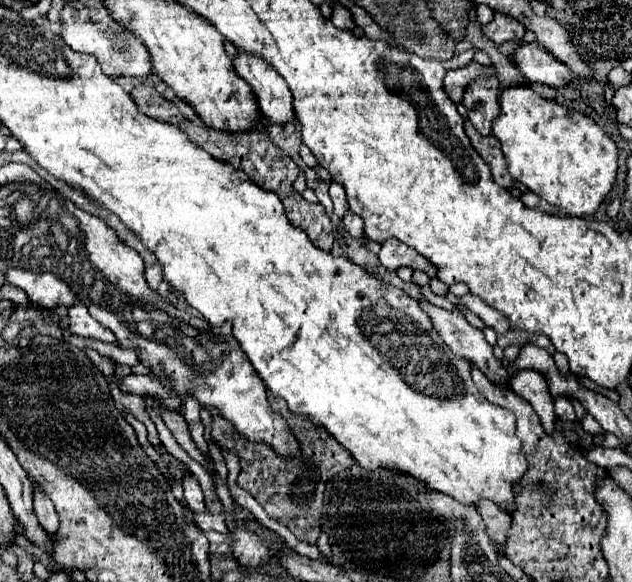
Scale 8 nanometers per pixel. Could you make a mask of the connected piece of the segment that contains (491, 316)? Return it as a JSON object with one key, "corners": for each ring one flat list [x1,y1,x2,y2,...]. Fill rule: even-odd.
{"corners":[[466,294,464,298,454,298,452,302,454,304,464,304,466,308,470,308,486,326,494,328,496,334,504,334,508,330,506,328,508,320,500,312,496,312,494,308,488,308,486,304,482,304,482,300,478,300,474,294]]}

